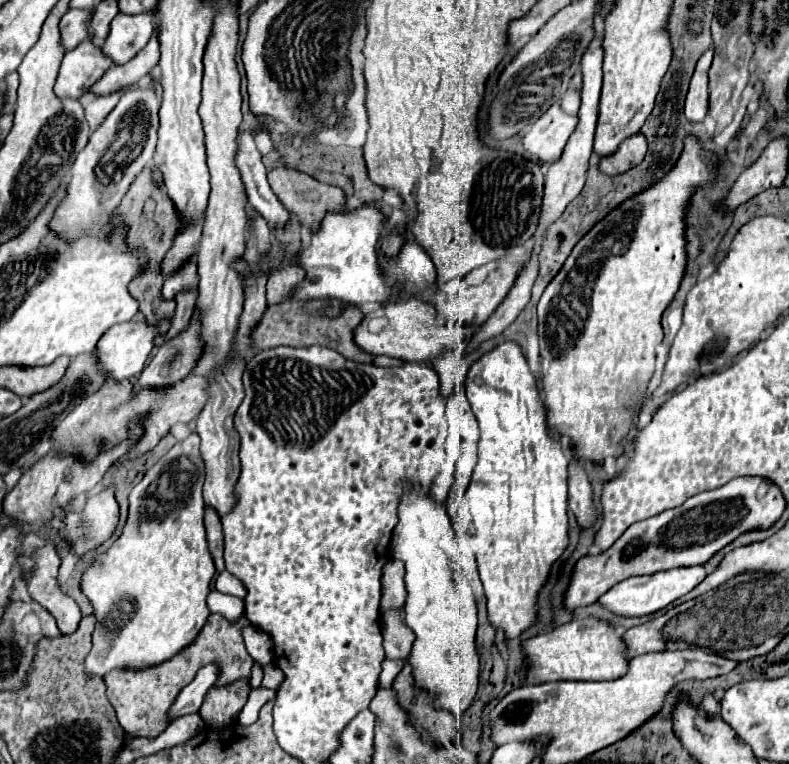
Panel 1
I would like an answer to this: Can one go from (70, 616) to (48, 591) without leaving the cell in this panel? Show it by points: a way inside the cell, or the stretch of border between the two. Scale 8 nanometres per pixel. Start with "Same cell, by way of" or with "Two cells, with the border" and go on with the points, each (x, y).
Same cell, by way of (57, 602)

